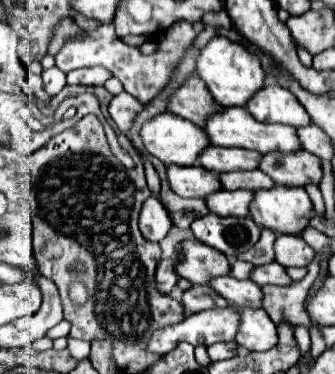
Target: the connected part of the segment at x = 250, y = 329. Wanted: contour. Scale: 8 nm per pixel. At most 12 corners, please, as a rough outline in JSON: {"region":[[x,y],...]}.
{"region":[[238,308],[236,344],[254,352],[278,342],[262,308]]}

